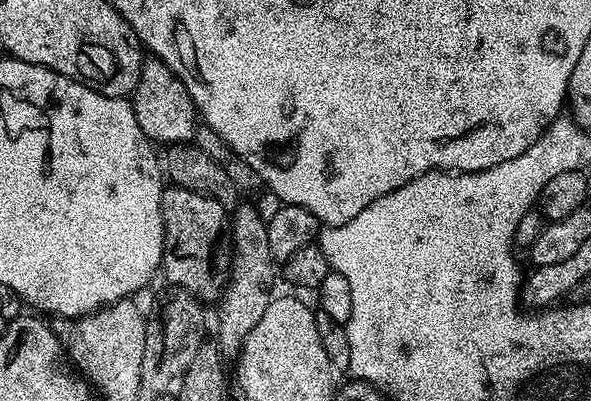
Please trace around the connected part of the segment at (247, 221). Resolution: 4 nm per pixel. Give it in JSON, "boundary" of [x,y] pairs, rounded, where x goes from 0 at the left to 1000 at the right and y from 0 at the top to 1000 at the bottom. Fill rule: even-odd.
{"boundary":[[[399,511],[394,524],[394,541],[387,554],[387,701],[382,706],[381,721],[369,746],[371,763],[371,843],[367,860],[377,878],[403,878],[411,870],[411,853],[421,838],[421,828],[428,828],[428,818],[435,818],[435,798],[442,798],[442,788],[448,788],[448,768],[455,768],[465,713],[465,673],[469,683],[469,656],[462,643],[462,631],[455,628],[455,591],[450,586],[452,556],[445,544],[438,546],[438,534],[425,514]]]}

